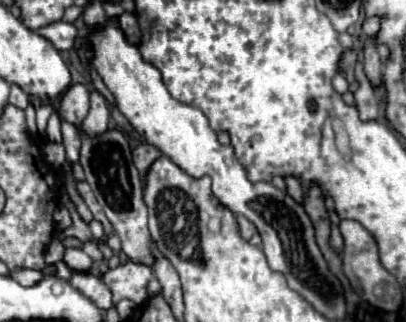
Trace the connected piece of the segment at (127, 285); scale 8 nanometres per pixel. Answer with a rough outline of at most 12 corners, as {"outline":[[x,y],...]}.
{"outline":[[126,260],[102,280],[114,294],[114,304],[128,298],[148,300],[154,278],[148,264]]}

